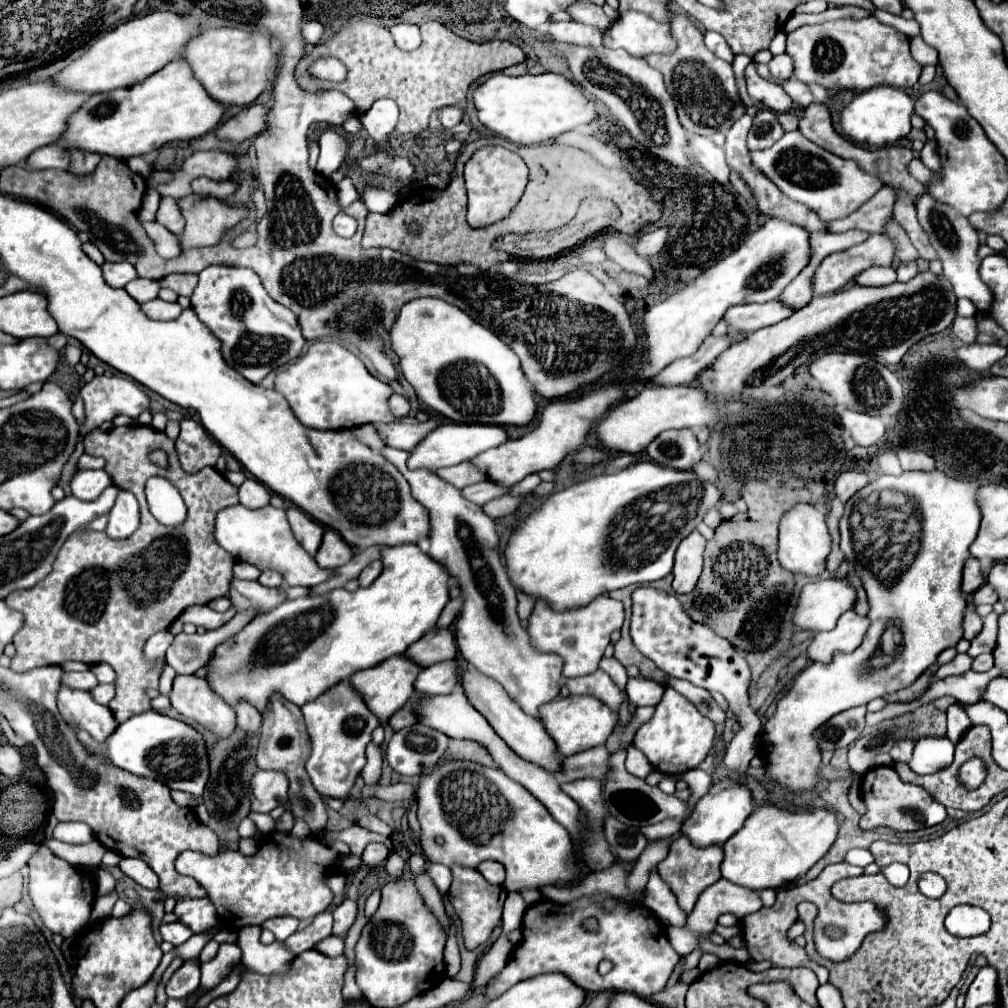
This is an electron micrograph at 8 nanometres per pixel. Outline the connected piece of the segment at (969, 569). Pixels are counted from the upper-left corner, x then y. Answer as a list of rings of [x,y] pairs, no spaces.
[[[969,558],[965,562],[965,568],[963,568],[963,586],[961,590],[965,594],[973,594],[977,588],[981,588],[985,582],[983,574],[981,574],[981,568],[979,568],[979,560],[977,558]]]

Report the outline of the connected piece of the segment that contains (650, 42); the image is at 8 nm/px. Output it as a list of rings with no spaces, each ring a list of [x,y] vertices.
[[[635,10],[621,14],[607,30],[603,30],[603,44],[609,48],[623,48],[639,58],[649,54],[673,54],[677,48],[677,40],[667,22],[659,22],[649,14]]]

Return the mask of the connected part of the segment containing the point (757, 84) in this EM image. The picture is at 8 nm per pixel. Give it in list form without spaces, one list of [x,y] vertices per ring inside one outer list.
[[[751,62],[745,68],[745,78],[747,78],[747,90],[749,96],[761,104],[765,104],[765,108],[773,110],[773,112],[787,112],[791,110],[791,98],[787,96],[787,92],[779,86],[773,84],[765,78],[761,78],[755,70],[755,62]]]

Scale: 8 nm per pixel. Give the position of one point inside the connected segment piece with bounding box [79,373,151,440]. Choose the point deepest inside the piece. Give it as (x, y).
(106, 396)

